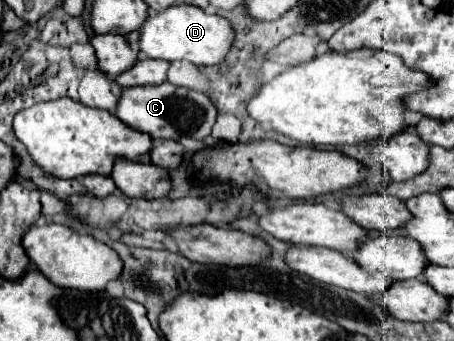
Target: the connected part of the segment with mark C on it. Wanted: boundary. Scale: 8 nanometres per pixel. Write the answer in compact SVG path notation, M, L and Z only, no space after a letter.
M162 83L154 87L130 87L122 89L122 99L118 103L116 113L126 125L152 135L152 139L174 139L192 137L192 139L206 139L212 131L216 121L216 107L212 101L198 91L176 87L172 83Z

